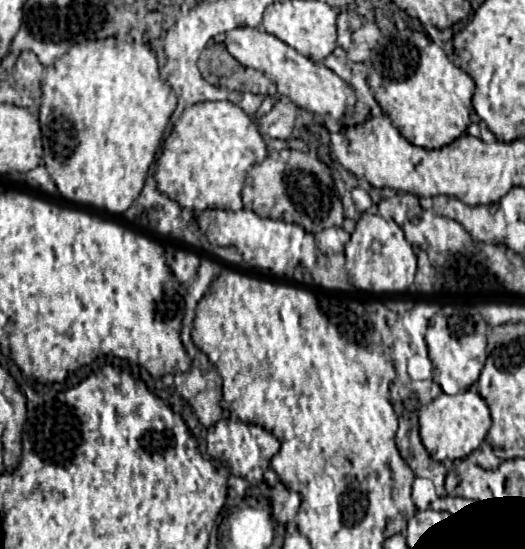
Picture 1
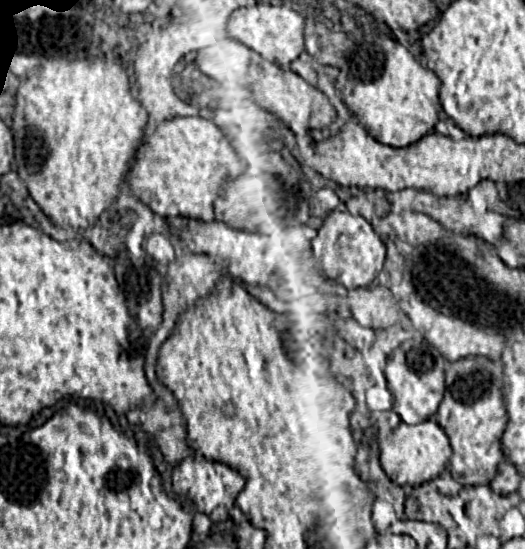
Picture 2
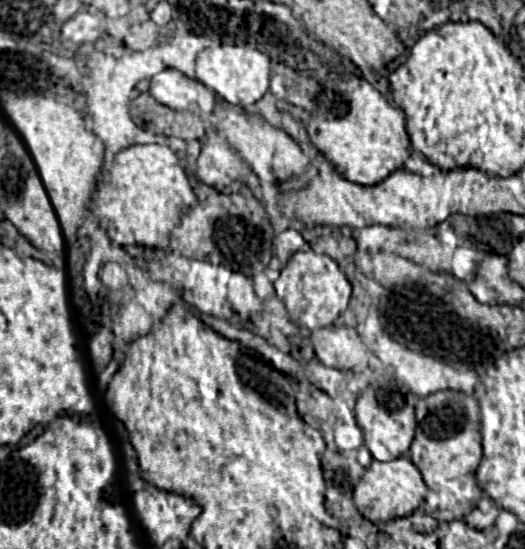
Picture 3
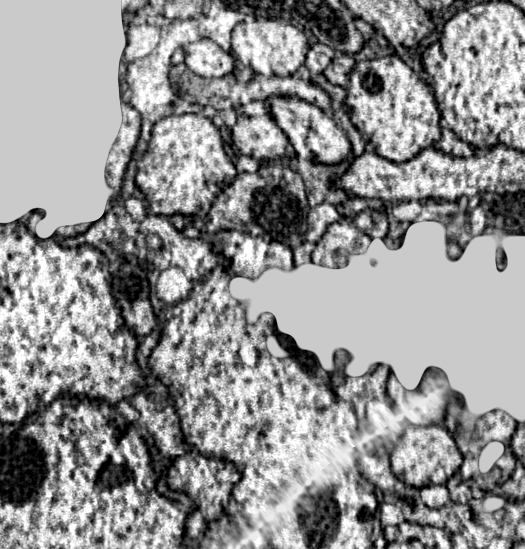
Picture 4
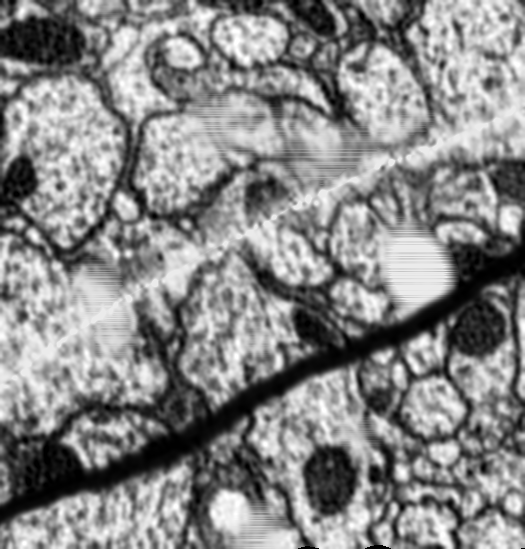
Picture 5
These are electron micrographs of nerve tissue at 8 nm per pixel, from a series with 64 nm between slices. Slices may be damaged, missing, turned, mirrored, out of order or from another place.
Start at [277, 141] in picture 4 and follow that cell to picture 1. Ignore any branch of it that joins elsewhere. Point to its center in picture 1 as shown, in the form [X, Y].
[280, 124]

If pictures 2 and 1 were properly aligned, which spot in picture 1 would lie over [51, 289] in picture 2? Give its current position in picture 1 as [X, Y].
[88, 243]

